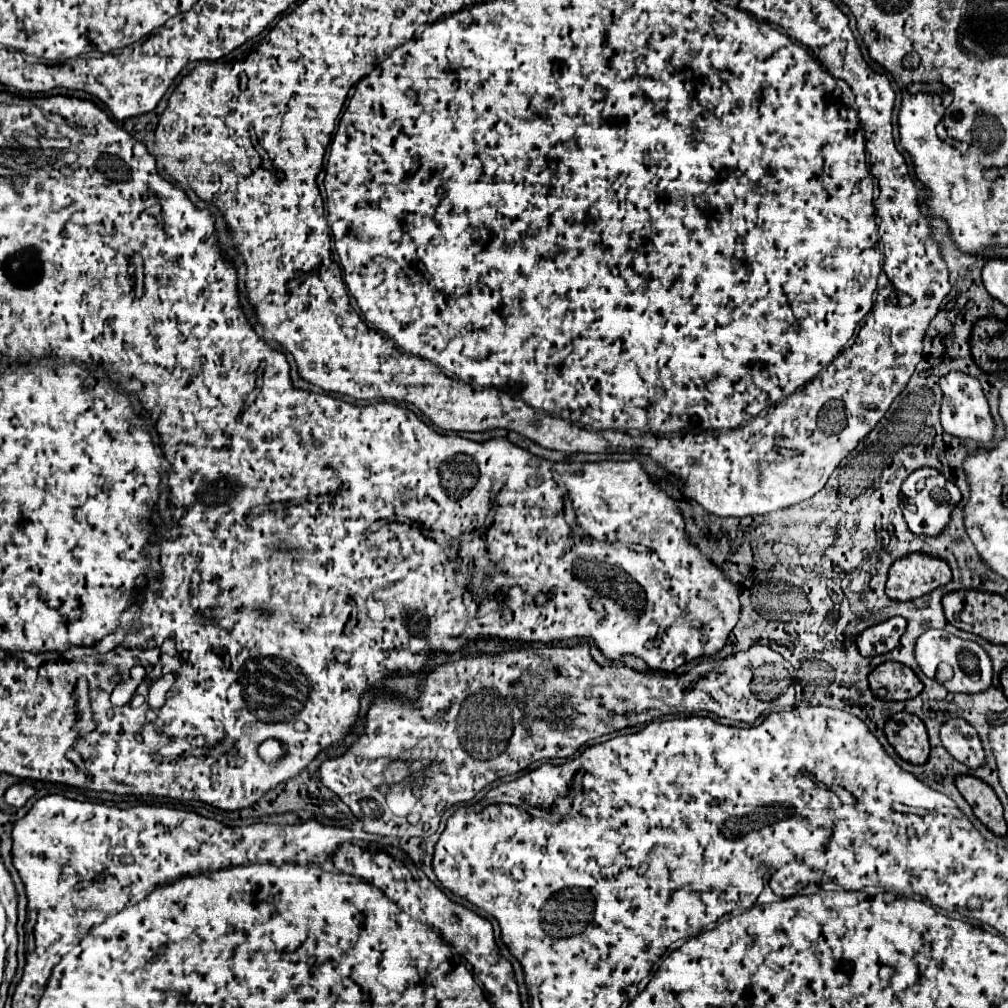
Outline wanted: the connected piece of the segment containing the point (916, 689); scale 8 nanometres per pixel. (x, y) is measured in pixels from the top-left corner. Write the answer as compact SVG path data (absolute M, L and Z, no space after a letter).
M885 661L869 673L869 685L875 697L883 701L907 701L923 691L923 683L911 667Z

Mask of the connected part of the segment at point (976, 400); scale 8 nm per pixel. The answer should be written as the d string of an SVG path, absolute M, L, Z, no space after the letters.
M947 373L939 381L943 391L943 405L941 405L941 425L945 433L959 437L959 439L971 439L975 443L989 443L995 437L995 423L989 413L987 399L983 395L981 383L965 373Z

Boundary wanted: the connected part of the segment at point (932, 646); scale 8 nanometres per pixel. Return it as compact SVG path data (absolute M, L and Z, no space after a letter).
M945 629L925 631L915 643L915 657L917 657L917 663L919 663L921 671L931 679L935 679L939 663L949 663L953 667L955 675L949 681L945 681L947 691L953 691L953 693L983 693L991 687L993 667L991 667L989 655L983 651L983 647L975 641L959 639L951 633L947 633Z

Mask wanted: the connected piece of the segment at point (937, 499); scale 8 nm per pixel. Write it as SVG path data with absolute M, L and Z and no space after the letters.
M929 467L911 473L911 477L907 477L907 481L901 487L903 517L909 529L915 535L923 535L923 537L937 537L949 525L951 515L959 501L961 501L961 491L957 489L957 485L937 469L929 469Z

